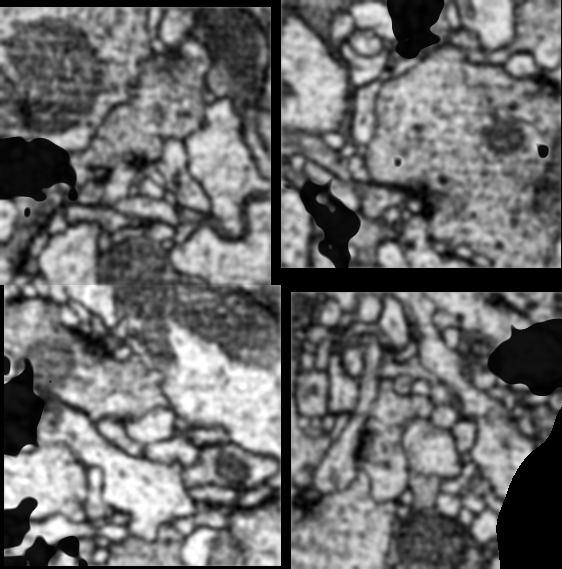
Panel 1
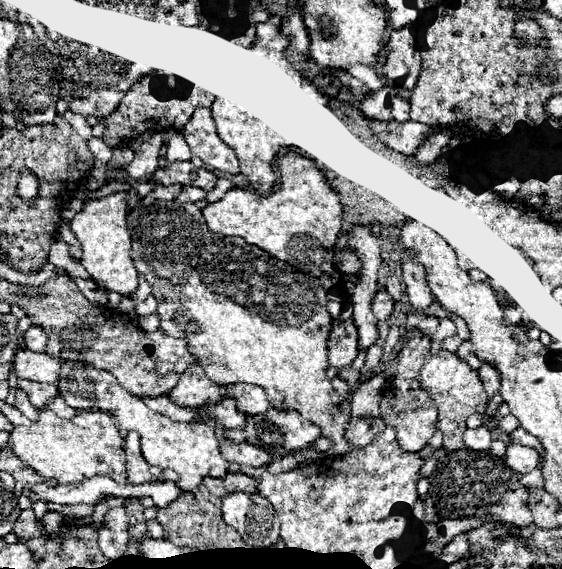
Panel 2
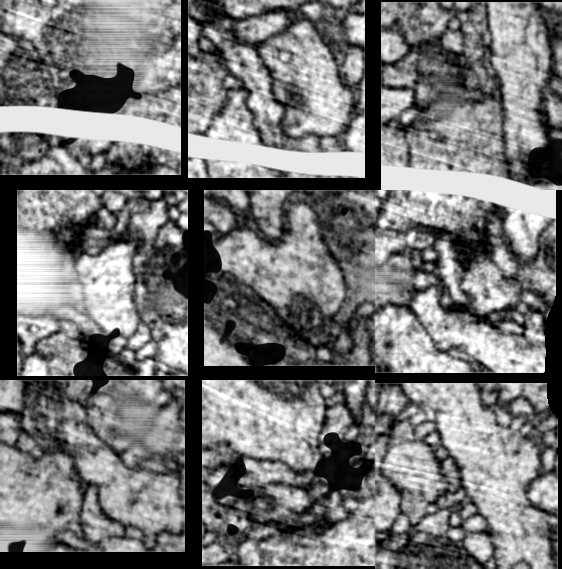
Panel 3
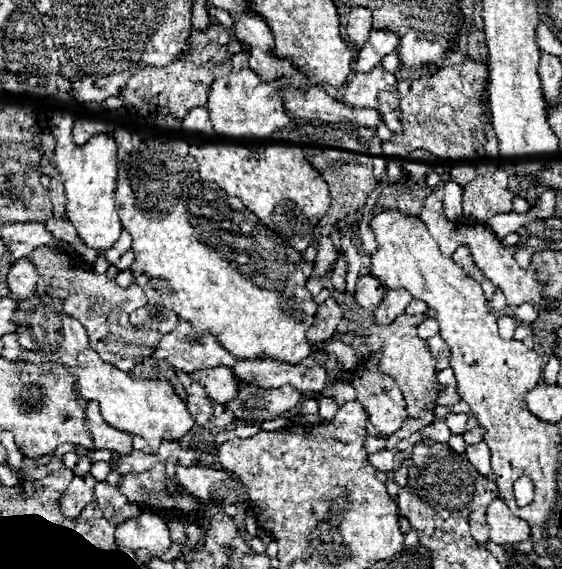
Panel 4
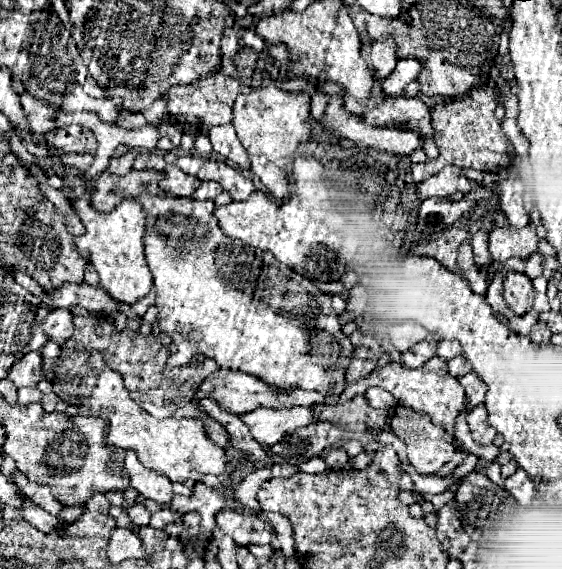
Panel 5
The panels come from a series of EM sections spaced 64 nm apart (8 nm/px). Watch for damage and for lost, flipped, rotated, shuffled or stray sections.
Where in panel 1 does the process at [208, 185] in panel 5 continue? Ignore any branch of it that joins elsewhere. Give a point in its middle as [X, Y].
[160, 231]

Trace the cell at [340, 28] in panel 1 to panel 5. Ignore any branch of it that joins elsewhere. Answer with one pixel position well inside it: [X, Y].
[384, 50]

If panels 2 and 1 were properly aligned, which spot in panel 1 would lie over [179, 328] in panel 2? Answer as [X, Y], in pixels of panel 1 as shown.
[151, 359]

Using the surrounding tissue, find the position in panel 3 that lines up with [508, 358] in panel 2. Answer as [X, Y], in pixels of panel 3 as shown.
[475, 447]

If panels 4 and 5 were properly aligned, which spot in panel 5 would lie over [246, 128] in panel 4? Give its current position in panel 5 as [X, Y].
[275, 144]

